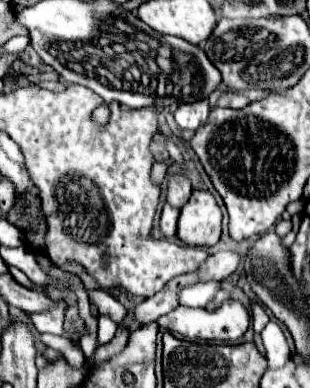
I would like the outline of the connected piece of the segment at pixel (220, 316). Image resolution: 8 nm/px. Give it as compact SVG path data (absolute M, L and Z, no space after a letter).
M226 300L218 306L218 310L208 312L204 308L186 308L186 306L178 306L176 310L172 310L170 314L162 316L158 320L158 324L162 328L168 328L170 332L176 332L188 340L224 340L224 342L234 342L240 336L244 336L244 332L248 330L250 324L250 314L246 310L246 306L242 306L238 300Z

